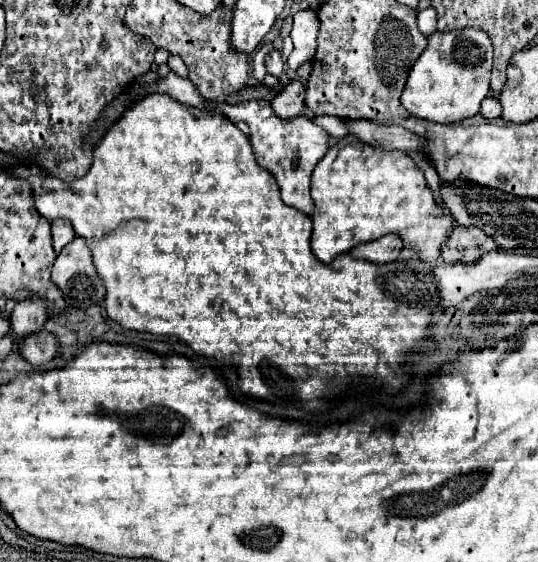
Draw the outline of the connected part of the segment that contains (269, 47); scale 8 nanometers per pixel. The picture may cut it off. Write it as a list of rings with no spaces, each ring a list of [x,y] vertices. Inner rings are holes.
[[[263,42],[263,46],[257,50],[257,54],[255,54],[255,58],[253,58],[253,76],[261,82],[263,78],[265,78],[265,74],[267,74],[267,70],[265,70],[265,56],[269,54],[269,52],[273,52],[273,42]]]

